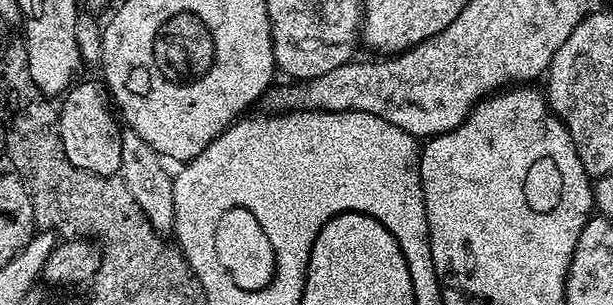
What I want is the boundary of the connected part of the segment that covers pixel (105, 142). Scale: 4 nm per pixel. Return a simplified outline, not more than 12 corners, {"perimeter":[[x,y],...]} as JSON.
{"perimeter":[[98,82],[59,101],[63,151],[76,169],[118,176],[123,130]]}

